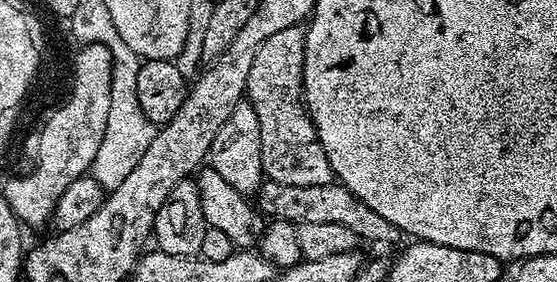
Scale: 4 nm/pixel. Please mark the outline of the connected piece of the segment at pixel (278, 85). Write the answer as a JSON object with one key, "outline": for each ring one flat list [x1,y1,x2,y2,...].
{"outline":[[297,26,271,36,250,66,246,89,247,103,258,114,264,175,274,182,286,182,286,186,322,186,334,180,326,150,322,150,304,105,304,33,305,29]]}

